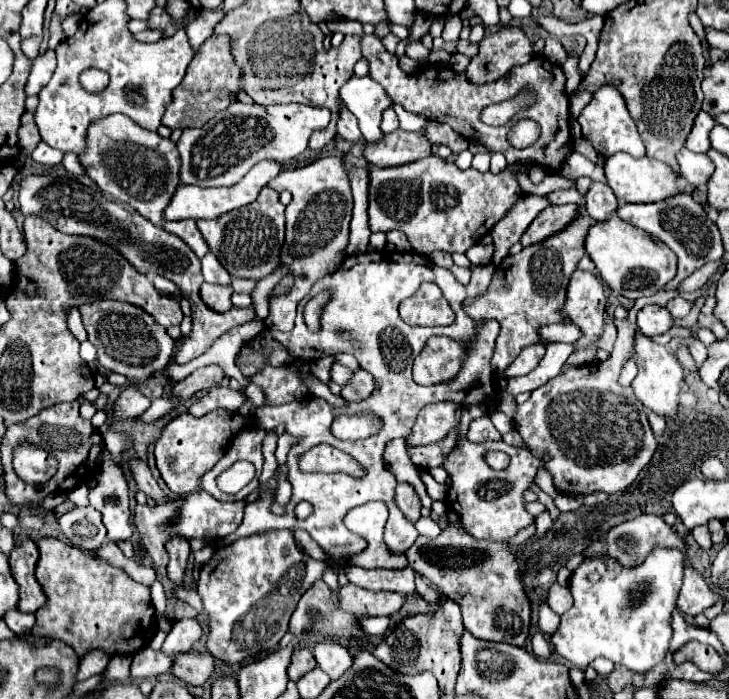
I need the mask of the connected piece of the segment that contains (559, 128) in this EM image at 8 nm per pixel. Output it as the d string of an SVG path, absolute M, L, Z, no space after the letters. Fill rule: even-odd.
M330 20L328 22L330 32L342 32L342 34L358 34L362 36L362 56L370 62L370 76L372 80L376 80L386 92L388 96L392 96L394 104L404 106L408 112L416 112L420 116L426 116L428 120L434 122L442 122L454 128L454 132L462 134L468 140L476 140L486 144L488 148L502 152L508 160L508 164L536 164L542 166L548 174L554 174L562 168L562 164L568 160L570 156L570 146L572 146L572 134L570 134L570 102L568 102L568 94L564 90L566 78L564 72L558 64L554 64L552 70L552 62L538 56L532 58L528 64L516 66L500 80L492 82L492 84L472 84L464 74L446 70L446 80L432 80L430 76L434 76L438 72L438 68L430 66L424 72L416 72L416 74L406 74L404 70L400 70L398 66L398 58L394 54L388 54L382 40L376 38L374 34L364 34L362 24L356 20ZM522 90L530 92L536 96L536 104L528 106L524 110L520 110L512 120L508 120L508 124L504 126L488 126L480 120L480 112L490 106L490 104L498 104L510 98L516 98ZM520 118L530 118L536 120L542 126L542 134L538 138L538 142L530 148L524 150L516 150L508 144L506 134L508 130L520 120ZM546 148L548 152L552 152L552 160L546 160Z

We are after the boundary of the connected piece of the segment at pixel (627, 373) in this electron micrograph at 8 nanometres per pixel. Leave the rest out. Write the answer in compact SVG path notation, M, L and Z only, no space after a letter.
M633 359L628 360L621 370L619 377L620 384L626 387L630 386L637 373L638 368L635 361Z

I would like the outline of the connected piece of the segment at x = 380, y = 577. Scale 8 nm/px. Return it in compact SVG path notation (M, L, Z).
M352 566L348 570L348 578L350 578L350 583L374 592L390 591L412 594L416 572L410 566L400 568L400 570L386 570L386 568L368 570L360 566Z

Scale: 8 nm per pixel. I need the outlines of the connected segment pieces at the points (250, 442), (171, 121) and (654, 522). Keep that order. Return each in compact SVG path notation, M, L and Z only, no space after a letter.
M245 427L243 431L234 438L234 446L228 448L228 452L224 454L224 458L216 464L216 468L212 468L210 472L204 474L202 480L202 488L208 490L214 498L216 498L216 488L212 488L212 482L216 480L218 474L222 474L224 470L228 470L234 462L238 460L248 460L254 464L256 472L262 472L262 442L266 432L259 428Z
M212 34L196 52L190 62L184 80L174 90L174 100L166 108L162 124L168 128L202 128L210 118L236 102L236 94L242 92L242 70L238 68L234 74L234 58L230 36Z
M642 514L610 528L606 546L610 558L618 560L624 568L636 568L656 546L682 548L682 538L660 516Z

